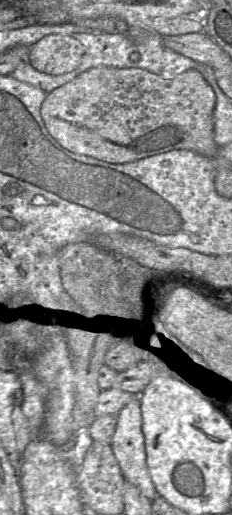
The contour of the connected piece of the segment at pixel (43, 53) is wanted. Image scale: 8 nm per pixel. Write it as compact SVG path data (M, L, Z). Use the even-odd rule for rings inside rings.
M51 34L30 46L28 63L39 72L62 75L76 69L83 55L83 45L71 35Z

